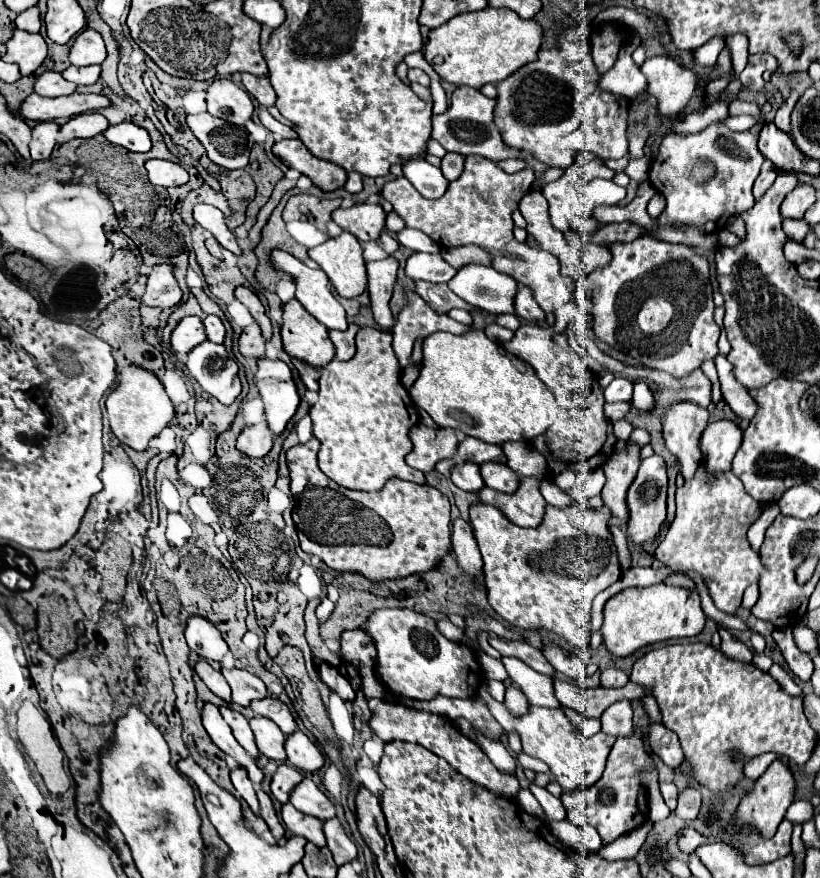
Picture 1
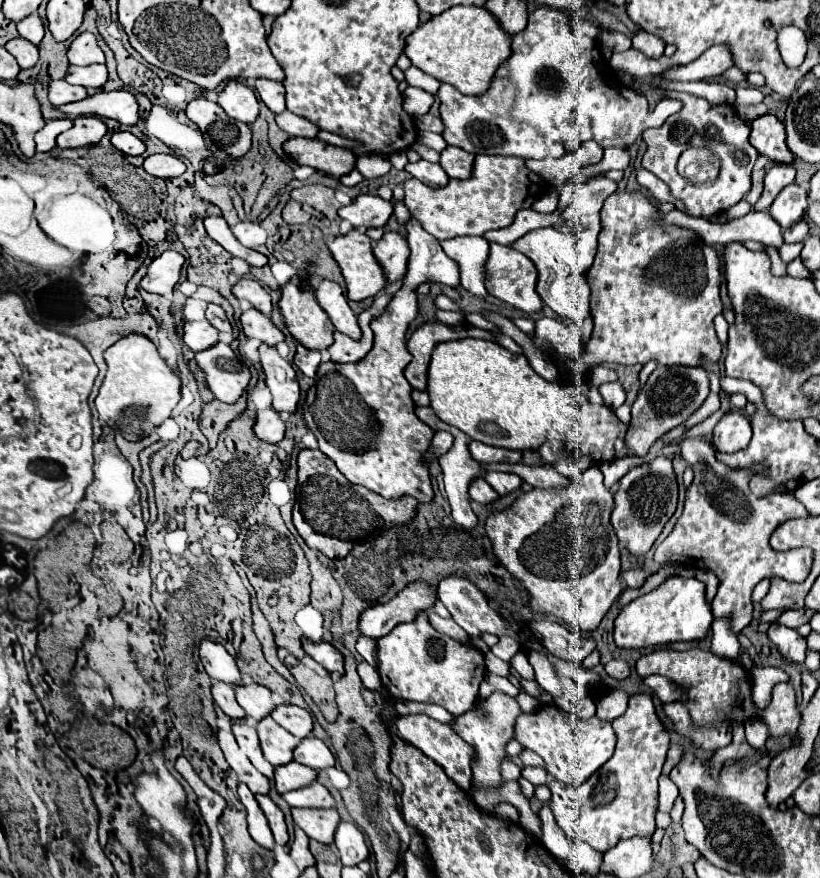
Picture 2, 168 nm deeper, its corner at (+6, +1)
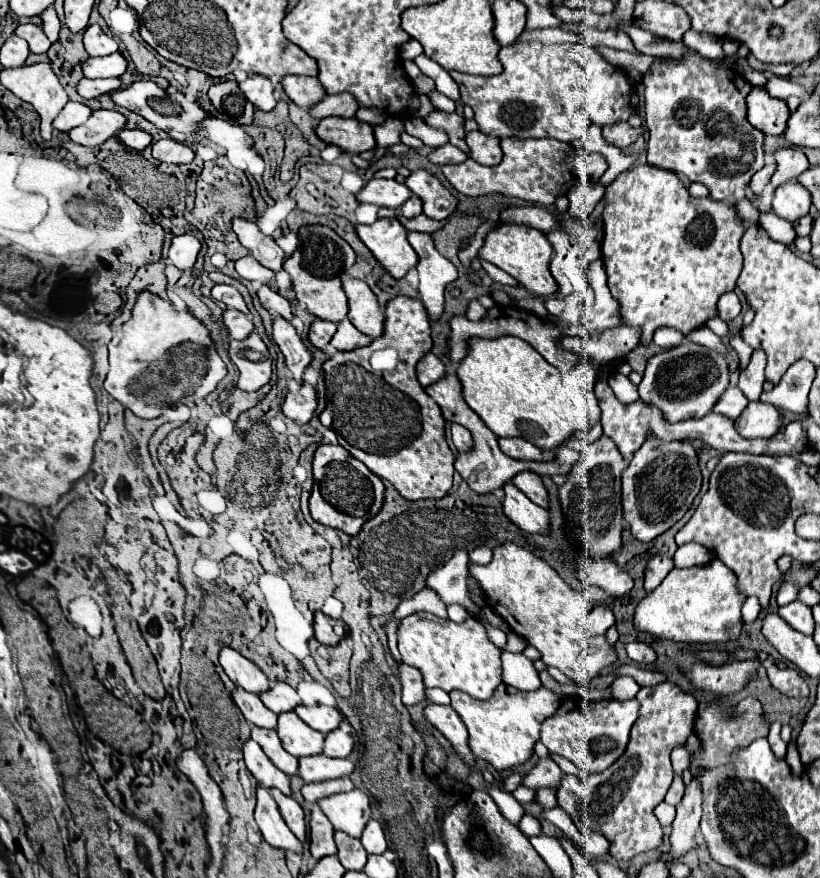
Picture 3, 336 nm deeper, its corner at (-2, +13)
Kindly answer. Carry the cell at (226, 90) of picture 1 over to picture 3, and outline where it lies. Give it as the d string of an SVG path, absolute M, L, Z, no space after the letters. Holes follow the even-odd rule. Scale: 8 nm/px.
M251 75L239 83L239 89L245 95L245 99L261 111L271 111L277 105L277 101L273 99L273 83L269 81L269 77Z

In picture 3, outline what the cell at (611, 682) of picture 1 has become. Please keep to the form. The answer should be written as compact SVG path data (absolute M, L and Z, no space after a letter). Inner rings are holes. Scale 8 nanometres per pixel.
M641 641L627 643L625 649L627 649L629 659L635 661L635 663L639 663L639 665L651 665L655 661L655 651L649 645L641 643Z

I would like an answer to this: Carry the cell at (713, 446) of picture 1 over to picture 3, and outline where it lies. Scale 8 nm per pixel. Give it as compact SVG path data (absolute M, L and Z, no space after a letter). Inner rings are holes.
M751 401L745 411L735 419L735 429L745 439L757 439L757 437L769 437L775 435L777 427L781 427L781 415L775 405Z

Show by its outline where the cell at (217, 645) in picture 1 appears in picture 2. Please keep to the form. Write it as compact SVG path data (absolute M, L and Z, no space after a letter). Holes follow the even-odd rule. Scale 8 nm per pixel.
M201 641L199 655L205 671L223 683L229 683L231 687L243 685L243 675L235 663L235 659L227 653L227 649L213 641Z

